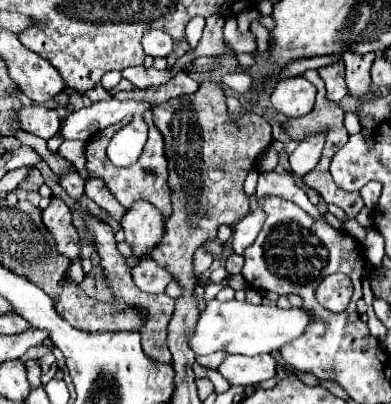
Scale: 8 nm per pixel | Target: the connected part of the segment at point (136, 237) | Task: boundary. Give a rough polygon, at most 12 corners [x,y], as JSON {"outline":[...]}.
{"outline":[[137,201],[121,221],[133,257],[147,257],[165,233],[163,215]]}

